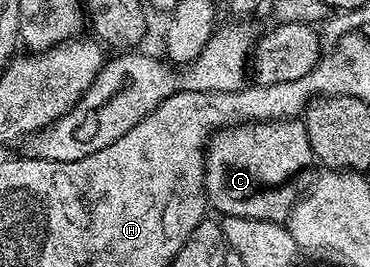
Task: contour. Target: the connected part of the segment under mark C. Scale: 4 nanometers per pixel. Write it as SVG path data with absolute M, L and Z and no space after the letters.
M302 119L269 120L266 122L244 122L220 128L207 141L203 158L203 191L207 194L207 203L223 216L240 216L258 220L286 221L295 209L301 192L291 188L291 179L313 164L309 134Z

